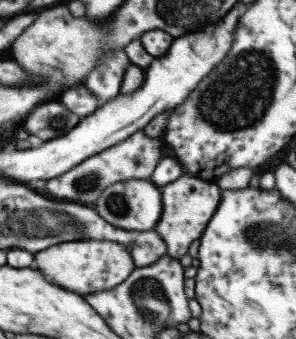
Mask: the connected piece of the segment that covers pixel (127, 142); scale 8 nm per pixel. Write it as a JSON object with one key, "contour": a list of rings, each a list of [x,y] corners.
{"contour":[[[144,130],[125,138],[123,142],[106,148],[103,152],[98,152],[89,156],[87,160],[81,161],[81,164],[73,167],[71,170],[63,173],[61,176],[49,179],[47,181],[47,194],[59,200],[67,202],[83,202],[91,204],[95,202],[105,188],[119,181],[126,181],[129,178],[141,178],[149,180],[153,168],[157,162],[163,159],[163,146],[165,142],[162,138],[151,138],[145,134]]]}

